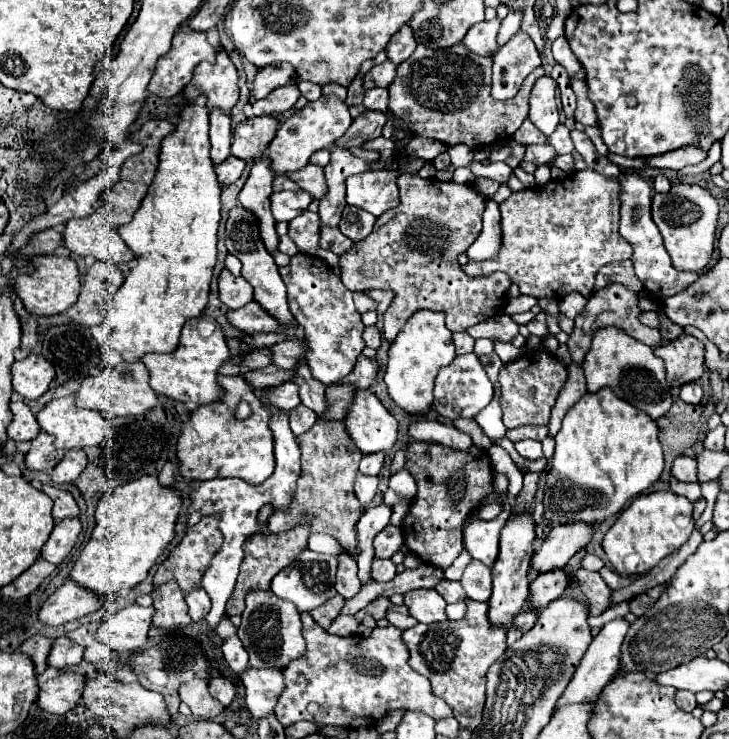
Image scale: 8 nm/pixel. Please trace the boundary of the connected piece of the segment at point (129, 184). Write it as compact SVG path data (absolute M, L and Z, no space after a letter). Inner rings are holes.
M149 120L141 126L141 130L133 132L133 136L129 138L131 142L137 142L143 146L143 150L131 158L125 160L125 164L121 166L121 176L119 182L115 186L109 186L99 202L95 202L95 210L93 214L85 216L85 218L71 218L65 222L65 230L63 230L63 246L67 250L71 250L77 256L95 256L97 260L105 260L113 266L121 266L133 260L133 252L123 244L117 228L121 224L127 224L133 214L137 212L141 200L147 194L147 188L151 186L151 180L157 172L157 164L159 164L159 148L161 148L161 140L173 130L175 126L167 120Z

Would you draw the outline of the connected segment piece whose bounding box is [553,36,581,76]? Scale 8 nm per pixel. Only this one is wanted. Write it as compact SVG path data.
M561 36L561 38L557 38L557 40L553 42L553 56L555 56L555 60L557 60L561 66L565 66L565 70L569 72L569 76L573 76L573 74L581 68L581 62L579 62L577 56L571 52L569 42L567 42L565 36Z

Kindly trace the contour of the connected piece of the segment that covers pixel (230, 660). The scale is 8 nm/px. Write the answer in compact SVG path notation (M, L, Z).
M237 636L227 638L227 640L223 642L221 650L223 650L223 656L225 656L227 666L229 666L233 672L241 674L241 670L247 670L247 668L249 668L247 652L245 652L245 648L243 648L243 644L241 644L241 640L239 640Z

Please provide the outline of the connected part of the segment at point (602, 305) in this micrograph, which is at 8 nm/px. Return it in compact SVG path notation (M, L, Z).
M613 284L613 286L605 286L605 290L599 290L597 294L589 296L587 300L587 306L585 310L575 318L575 328L573 332L569 334L569 340L567 340L567 346L569 346L569 352L571 352L571 358L575 364L581 366L583 362L583 356L587 354L589 346L591 346L591 336L593 336L593 330L595 328L607 328L607 326L615 326L619 330L623 330L625 334L633 336L635 340L655 348L661 344L661 334L649 326L643 326L639 324L639 306L637 306L637 294L625 290L625 286L621 284Z

